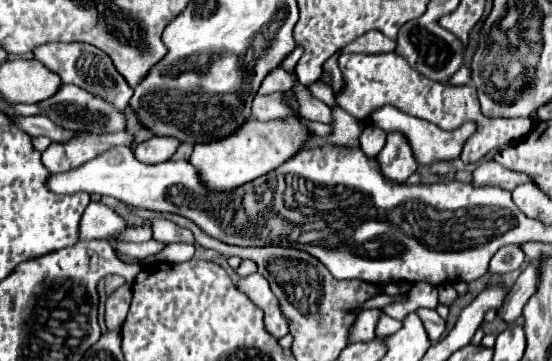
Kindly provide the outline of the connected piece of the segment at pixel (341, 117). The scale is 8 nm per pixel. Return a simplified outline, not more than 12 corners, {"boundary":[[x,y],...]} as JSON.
{"boundary":[[339,106],[331,109],[332,133],[312,136],[306,148],[338,144],[358,148],[364,123]]}

